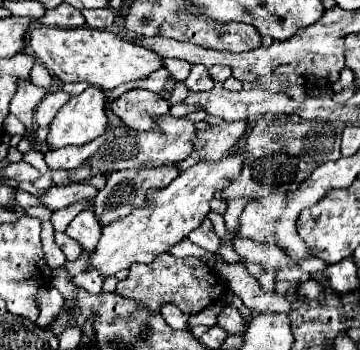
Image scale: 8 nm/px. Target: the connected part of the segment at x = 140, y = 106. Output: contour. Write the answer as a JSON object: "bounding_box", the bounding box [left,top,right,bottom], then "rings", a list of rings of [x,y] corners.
{"bounding_box":[110,89,194,131],"rings":[[[130,89],[110,103],[110,111],[118,115],[122,123],[128,125],[130,129],[148,131],[152,129],[154,117],[160,117],[160,115],[184,117],[194,109],[188,109],[188,105],[184,103],[172,105],[170,101],[164,101],[156,97],[156,93],[146,89]]]}

